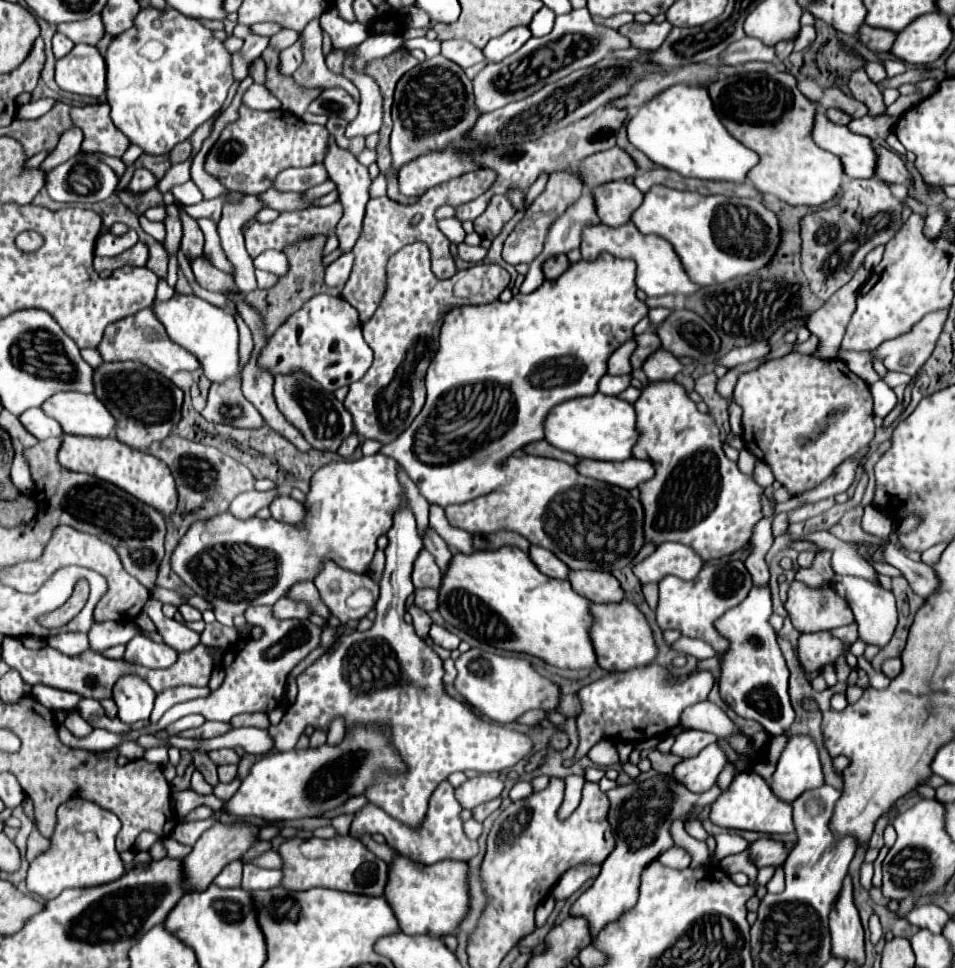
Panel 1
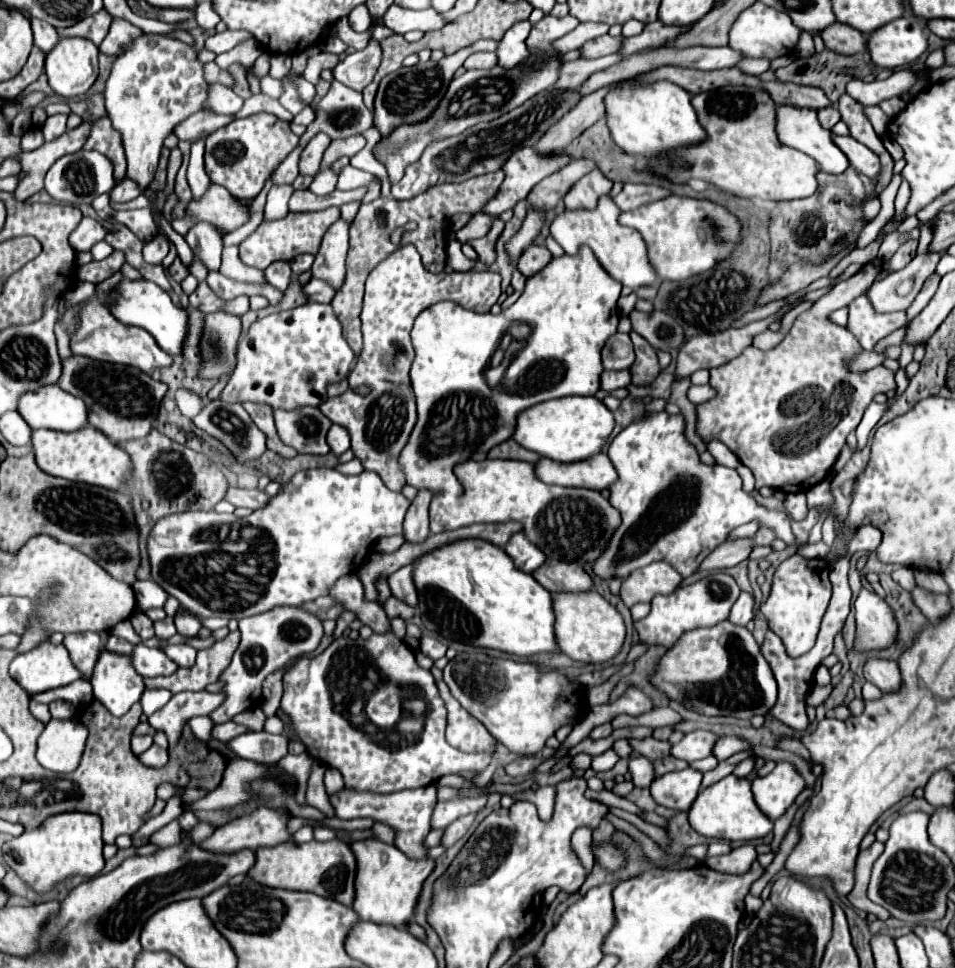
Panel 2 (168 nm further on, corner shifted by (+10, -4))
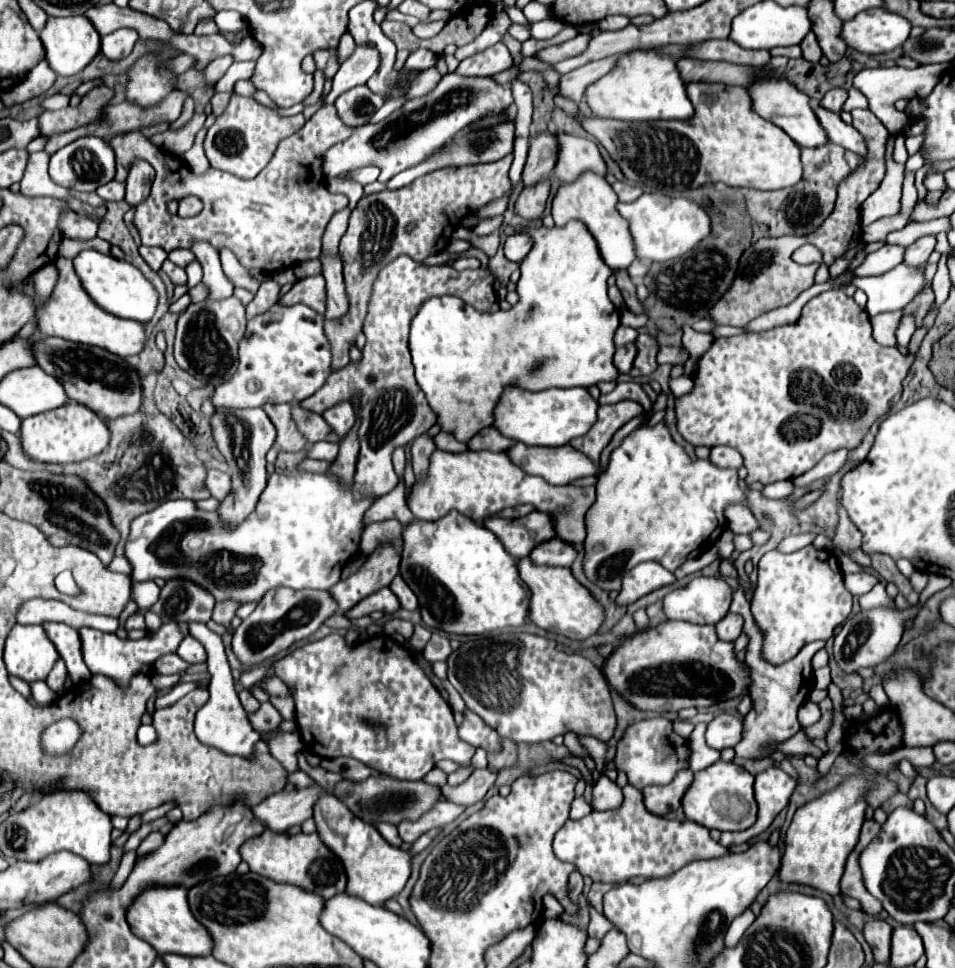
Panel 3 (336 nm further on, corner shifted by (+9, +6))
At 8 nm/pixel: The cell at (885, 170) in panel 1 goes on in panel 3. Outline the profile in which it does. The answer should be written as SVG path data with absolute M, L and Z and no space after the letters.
M815 107L815 115L817 115L819 123L823 125L823 129L827 131L827 137L833 143L837 143L861 157L867 155L867 141L859 135L859 131L853 125L843 123L837 113L827 113L823 107Z

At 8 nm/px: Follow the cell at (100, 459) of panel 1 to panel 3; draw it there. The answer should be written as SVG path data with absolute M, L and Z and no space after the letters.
M69 401L67 405L51 411L51 413L39 413L35 417L27 417L21 423L21 443L25 453L39 461L39 463L79 463L89 457L99 455L103 449L109 447L109 429L107 423L95 415L85 405L79 405L75 401Z

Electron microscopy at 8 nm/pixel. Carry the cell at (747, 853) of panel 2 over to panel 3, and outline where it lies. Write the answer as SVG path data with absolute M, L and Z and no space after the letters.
M633 785L623 787L625 801L619 809L613 811L603 811L603 813L589 813L587 817L579 821L567 821L555 835L553 841L553 851L561 861L573 863L581 875L589 875L593 881L627 881L631 877L665 877L671 871L681 869L689 861L695 859L715 859L715 857L725 857L731 851L717 841L711 839L709 829L695 823L695 821L675 821L667 817L657 817L651 811L647 811L643 803L643 793L635 789Z

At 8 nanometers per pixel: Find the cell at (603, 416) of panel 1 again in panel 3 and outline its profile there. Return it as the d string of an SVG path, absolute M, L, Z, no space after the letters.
M585 387L571 389L545 389L545 391L523 391L507 389L503 401L495 409L495 427L515 441L529 446L559 447L567 445L575 437L583 437L597 421L599 403L589 395Z

